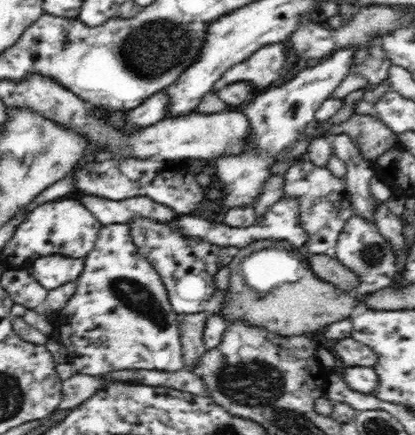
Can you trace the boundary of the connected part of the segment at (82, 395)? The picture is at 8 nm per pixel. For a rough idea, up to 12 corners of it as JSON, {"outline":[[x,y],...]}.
{"outline":[[75,374],[62,383],[56,412],[72,410],[98,389],[116,383]]}

